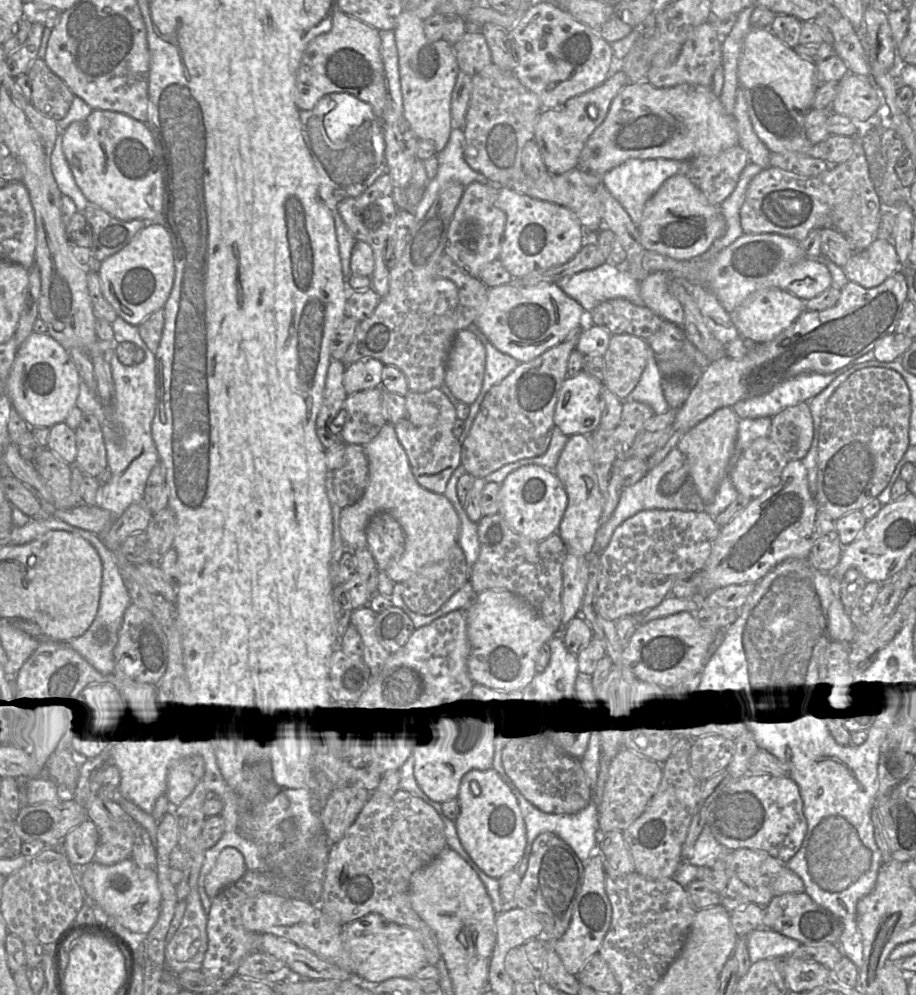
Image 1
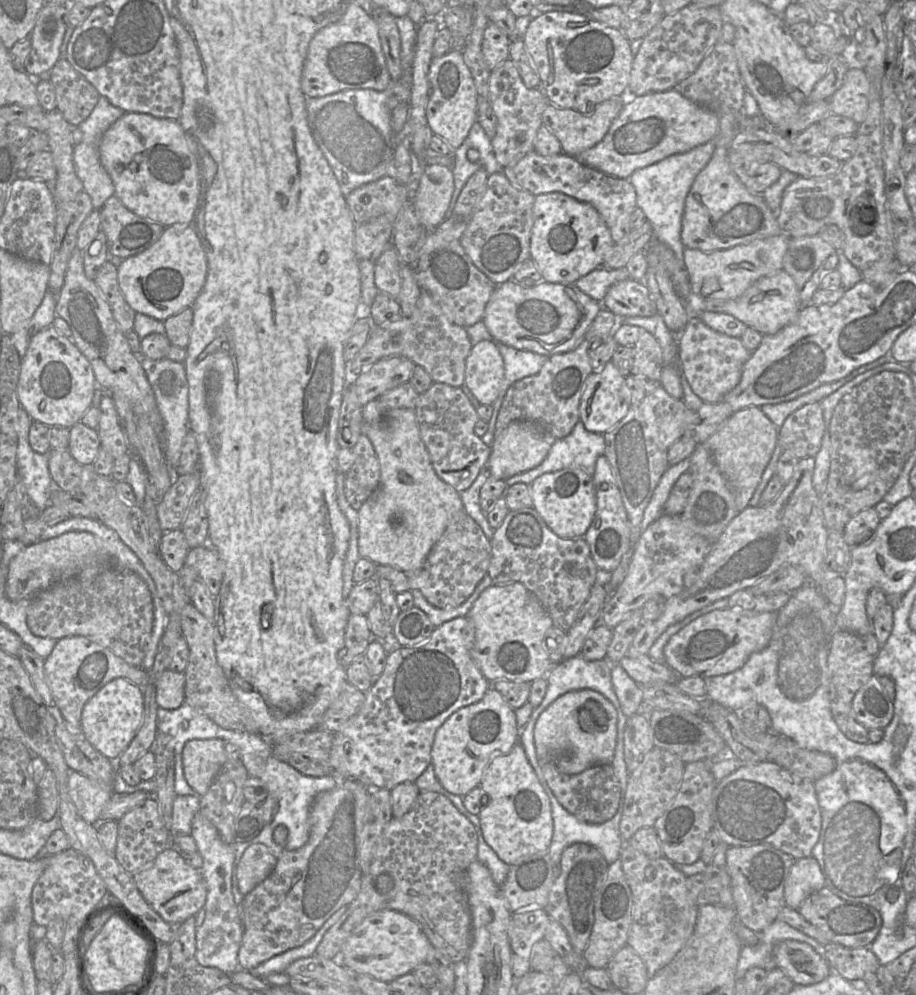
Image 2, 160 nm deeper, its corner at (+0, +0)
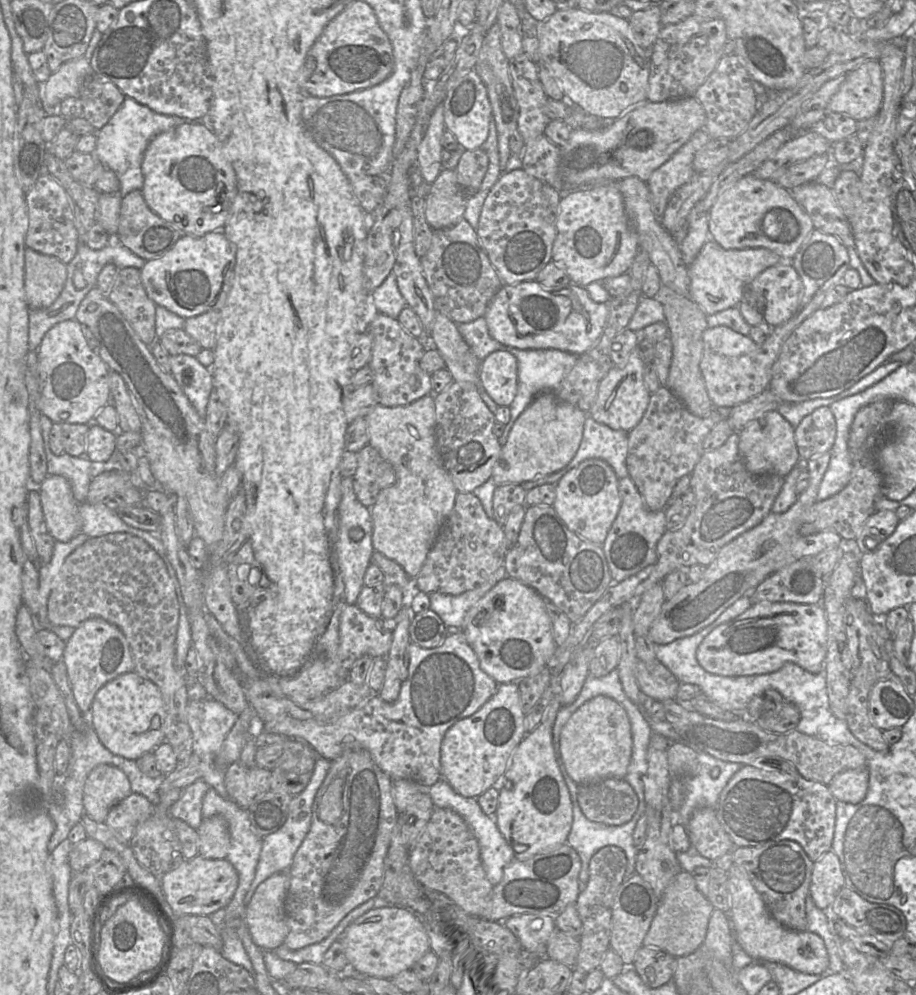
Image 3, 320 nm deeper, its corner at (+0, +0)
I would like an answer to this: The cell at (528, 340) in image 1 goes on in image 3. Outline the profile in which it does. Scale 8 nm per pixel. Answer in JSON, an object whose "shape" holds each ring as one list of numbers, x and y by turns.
{"shape":[[528,280,503,284,490,301,484,318,490,335,506,346,521,350,555,349,580,356,598,343,608,315,608,305,593,301,586,287,569,284,562,288,547,288,537,281]]}

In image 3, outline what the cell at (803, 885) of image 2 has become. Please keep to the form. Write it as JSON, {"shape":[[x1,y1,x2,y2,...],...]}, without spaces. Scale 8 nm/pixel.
{"shape":[[829,851,814,862,809,896,819,909,830,911,830,905,843,887,840,860,834,852]]}

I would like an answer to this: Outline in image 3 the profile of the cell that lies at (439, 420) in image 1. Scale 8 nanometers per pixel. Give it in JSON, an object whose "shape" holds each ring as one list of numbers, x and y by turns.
{"shape":[[453,381,450,386,438,394,435,401,435,440,439,456,449,473,458,493,472,493,477,487,492,477,494,466,500,456,502,445,494,432,496,423,494,413,486,406,470,382]]}

